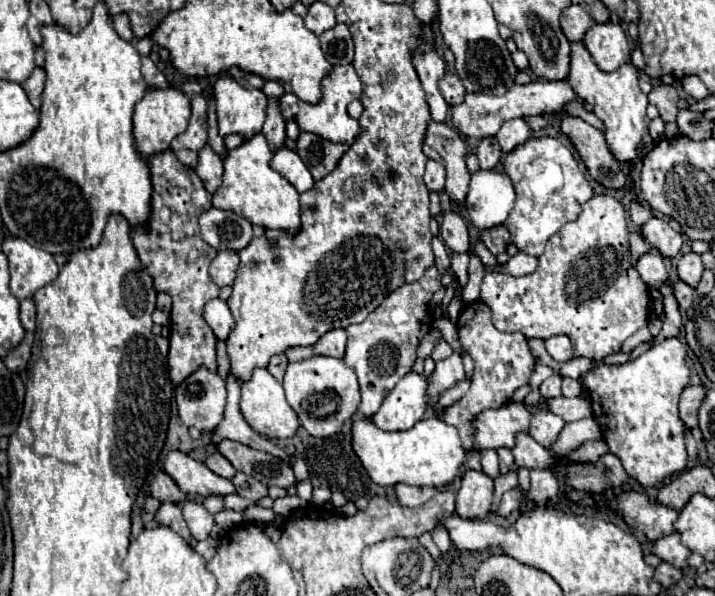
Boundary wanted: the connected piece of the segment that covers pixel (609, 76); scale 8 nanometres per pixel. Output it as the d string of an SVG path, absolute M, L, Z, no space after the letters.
M572 42L572 60L570 60L570 84L582 96L584 102L590 102L594 108L592 112L604 122L606 126L606 142L612 150L614 158L620 162L632 162L638 156L638 148L648 132L646 126L646 106L648 96L638 88L638 70L634 64L626 62L622 68L614 72L604 72L596 66L590 52L586 50L584 42Z

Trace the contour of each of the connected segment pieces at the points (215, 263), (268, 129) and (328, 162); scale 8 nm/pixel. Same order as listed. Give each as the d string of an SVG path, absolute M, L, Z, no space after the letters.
M220 250L216 254L216 258L210 264L210 278L214 284L228 286L234 282L236 278L236 270L240 266L240 258L238 258L238 250Z
M268 98L268 110L266 110L266 122L264 122L264 136L268 140L270 150L280 148L284 144L286 138L286 130L284 130L284 118L282 118L282 108L280 108L280 100L278 98Z
M300 132L296 140L296 152L308 166L314 180L322 180L322 176L332 172L346 148L346 144L334 144L312 132Z

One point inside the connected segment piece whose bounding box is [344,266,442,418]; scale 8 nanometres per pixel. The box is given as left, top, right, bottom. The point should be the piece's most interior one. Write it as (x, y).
(382, 349)

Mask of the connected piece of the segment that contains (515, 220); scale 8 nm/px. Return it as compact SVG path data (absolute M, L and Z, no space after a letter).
M550 136L530 138L526 144L514 148L504 160L504 172L516 188L516 204L506 220L506 228L518 250L530 256L540 256L550 236L566 222L576 220L582 204L594 194L584 172L578 168L574 154L558 138Z

